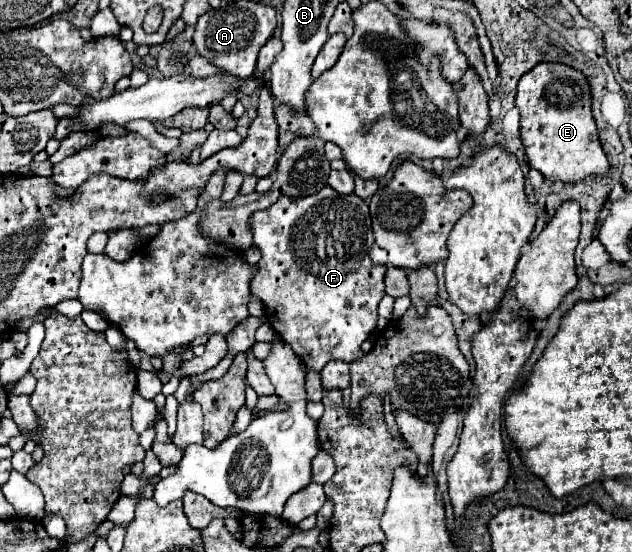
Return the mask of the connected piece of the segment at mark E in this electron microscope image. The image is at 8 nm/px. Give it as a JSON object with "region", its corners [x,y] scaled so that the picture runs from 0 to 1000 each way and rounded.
{"region":[[[866,112],[850,116],[843,127],[837,127],[828,138],[828,145],[821,145],[815,192],[824,203],[824,254],[834,275],[834,293],[840,304],[853,308],[866,326],[916,330],[929,319],[945,319],[960,312],[964,293],[948,261],[945,228],[935,210],[935,159],[916,127],[907,127],[894,116],[866,116]]]}

